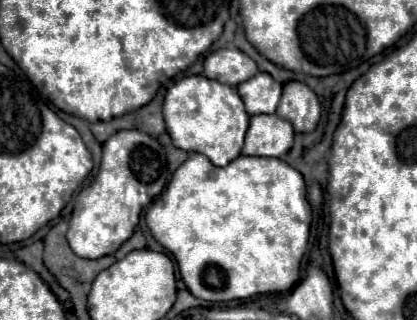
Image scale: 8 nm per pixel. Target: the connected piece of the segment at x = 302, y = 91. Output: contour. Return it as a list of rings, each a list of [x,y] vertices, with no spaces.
[[[289,81],[283,85],[277,115],[291,121],[297,133],[311,133],[319,123],[321,105],[317,95],[305,83]]]

